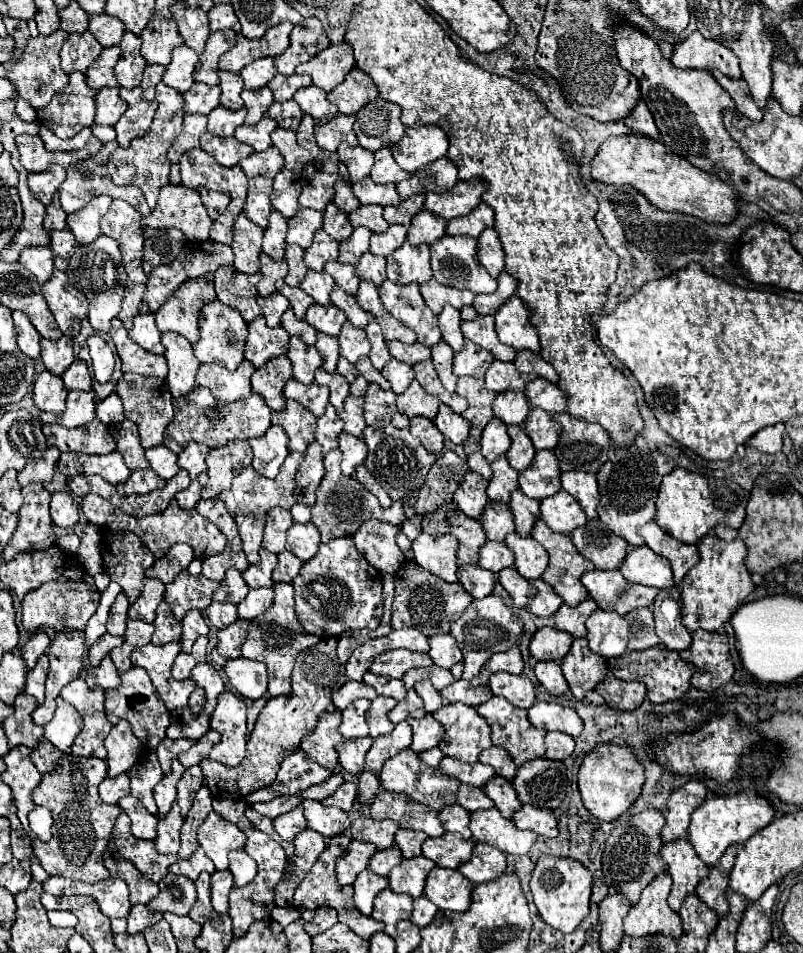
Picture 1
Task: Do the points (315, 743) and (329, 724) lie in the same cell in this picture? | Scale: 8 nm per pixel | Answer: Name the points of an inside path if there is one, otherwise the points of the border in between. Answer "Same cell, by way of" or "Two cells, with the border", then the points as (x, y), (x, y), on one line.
Same cell, by way of (322, 732)

